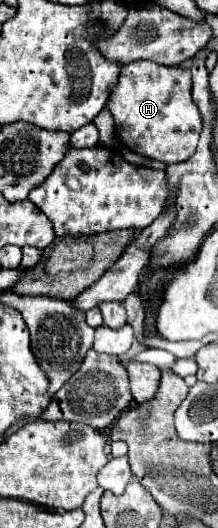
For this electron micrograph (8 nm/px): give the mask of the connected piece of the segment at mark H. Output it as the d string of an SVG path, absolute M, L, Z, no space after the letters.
M133 61L121 67L119 83L107 101L117 123L121 143L145 157L167 165L181 163L195 153L201 133L201 113L191 99L191 73L179 67L163 67L153 61Z

